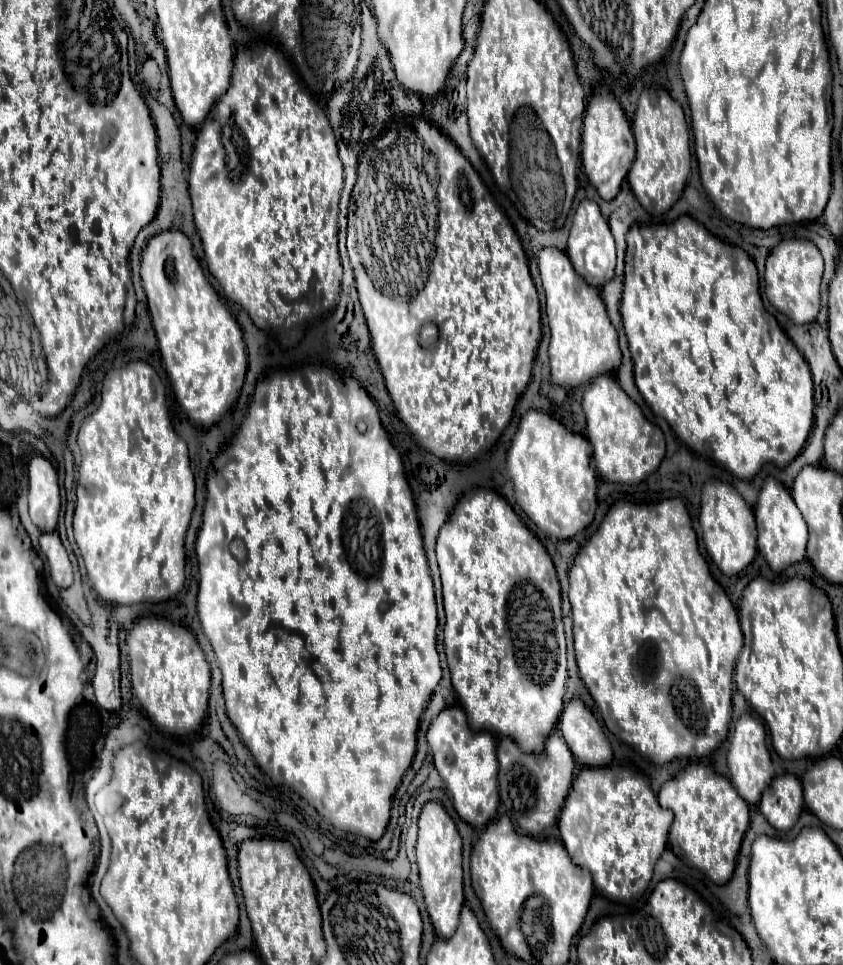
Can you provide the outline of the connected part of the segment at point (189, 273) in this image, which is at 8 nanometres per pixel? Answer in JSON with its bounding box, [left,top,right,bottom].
[141,230,247,426]

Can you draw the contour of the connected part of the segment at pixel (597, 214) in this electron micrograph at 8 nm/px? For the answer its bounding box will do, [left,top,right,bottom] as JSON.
[567,200,615,288]

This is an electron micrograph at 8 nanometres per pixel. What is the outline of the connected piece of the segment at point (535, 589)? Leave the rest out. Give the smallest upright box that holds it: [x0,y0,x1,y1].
[437,490,567,752]

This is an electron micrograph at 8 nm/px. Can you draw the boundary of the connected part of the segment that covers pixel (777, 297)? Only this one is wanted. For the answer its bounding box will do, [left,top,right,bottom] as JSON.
[765,238,823,324]

